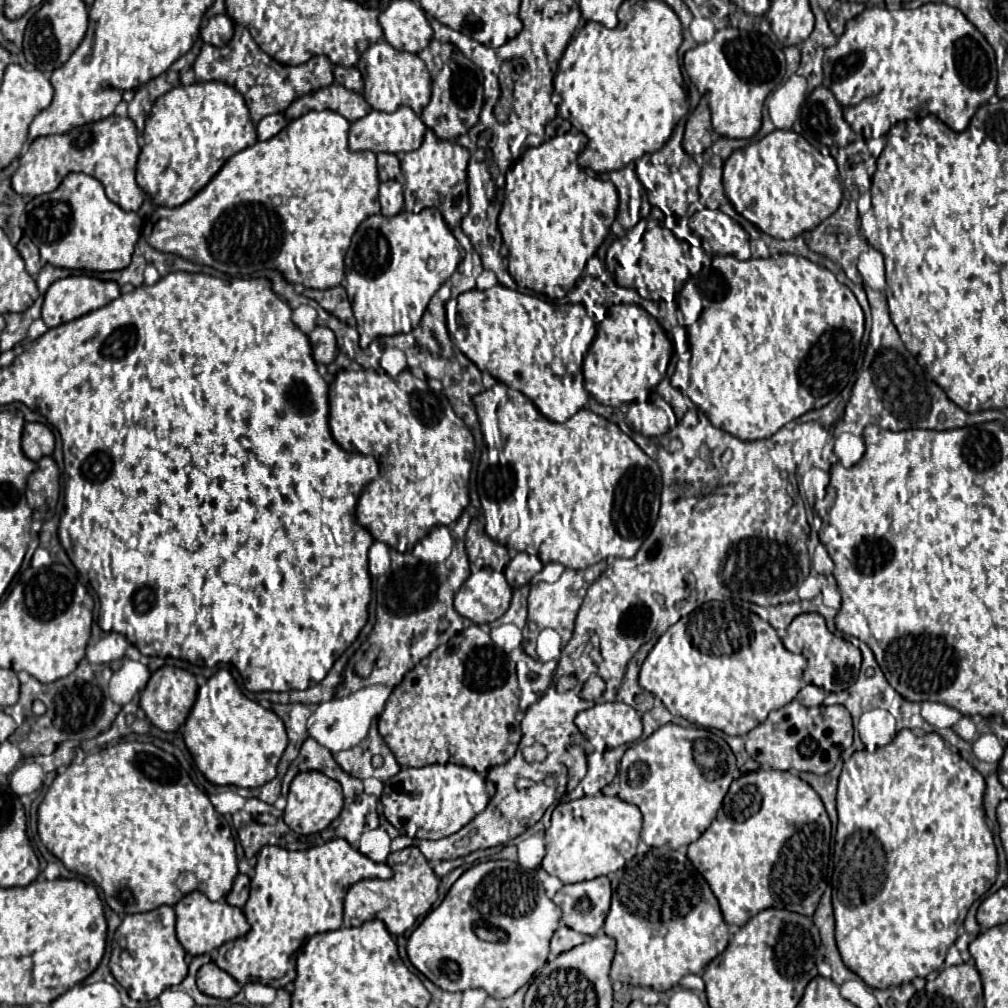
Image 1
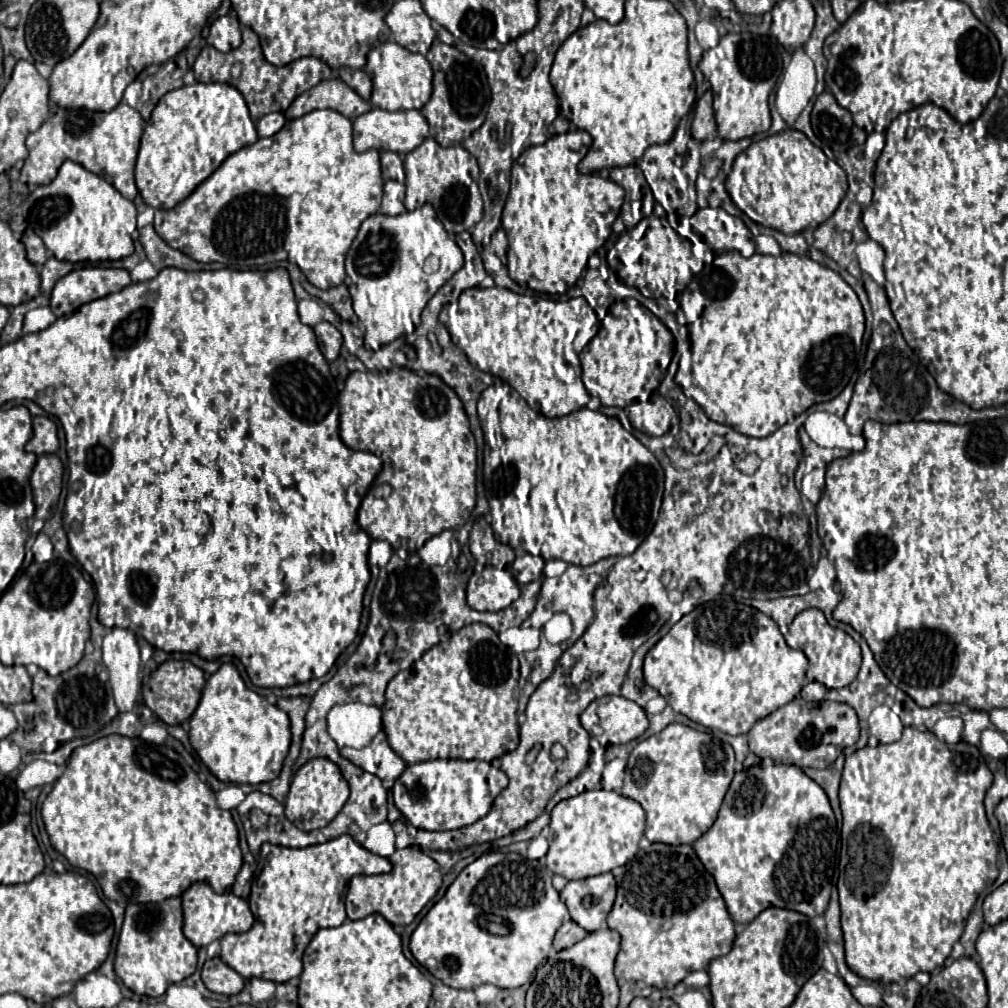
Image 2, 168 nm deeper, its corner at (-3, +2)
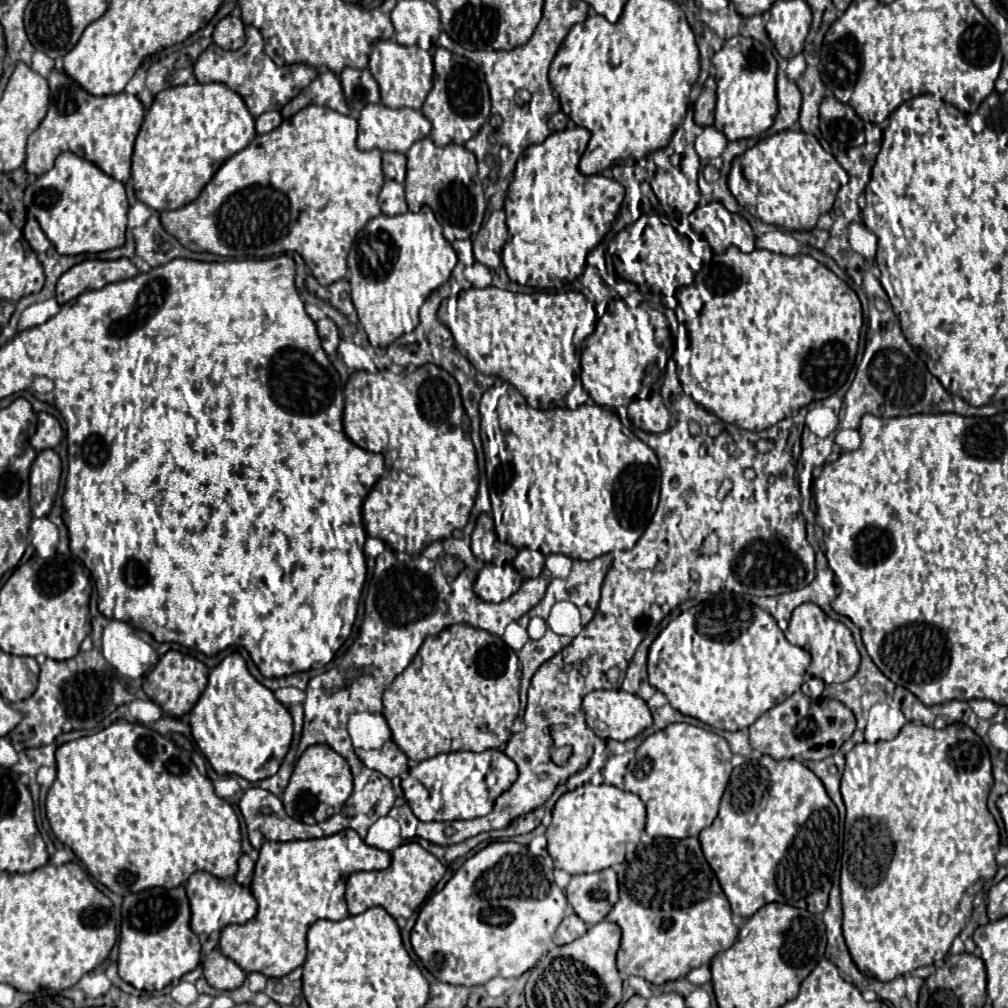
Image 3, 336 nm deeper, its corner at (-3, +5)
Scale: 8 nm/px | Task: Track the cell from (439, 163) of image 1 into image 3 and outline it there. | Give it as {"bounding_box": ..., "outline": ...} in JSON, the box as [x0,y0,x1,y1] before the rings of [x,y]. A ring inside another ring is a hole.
{"bounding_box":[405,138,486,242],"outline":[[[430,138],[418,140],[408,150],[408,176],[406,176],[405,198],[409,211],[418,212],[422,206],[430,206],[436,214],[436,220],[444,228],[444,236],[448,242],[472,238],[482,224],[486,200],[482,186],[478,184],[476,172],[476,156],[458,144],[448,146],[434,146]]]}

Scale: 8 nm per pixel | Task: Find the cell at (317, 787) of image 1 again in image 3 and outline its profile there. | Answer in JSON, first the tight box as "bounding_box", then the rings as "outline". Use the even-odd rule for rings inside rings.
{"bounding_box":[282,744,352,824],"outline":[[[316,744],[310,746],[296,762],[290,782],[282,796],[282,804],[290,818],[306,824],[318,824],[330,818],[332,814],[338,814],[342,804],[348,800],[350,792],[352,792],[352,774],[346,760],[332,748]]]}

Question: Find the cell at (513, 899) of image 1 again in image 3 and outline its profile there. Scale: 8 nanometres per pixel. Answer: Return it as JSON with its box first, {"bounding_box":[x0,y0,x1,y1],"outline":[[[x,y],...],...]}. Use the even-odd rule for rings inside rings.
{"bounding_box":[412,842,566,986],"outline":[[[492,842],[468,858],[448,884],[428,898],[412,928],[412,948],[422,964],[448,984],[478,986],[496,976],[518,978],[546,954],[566,906],[566,896],[552,878],[550,862],[542,862],[540,856],[532,856],[526,846],[516,842]]]}

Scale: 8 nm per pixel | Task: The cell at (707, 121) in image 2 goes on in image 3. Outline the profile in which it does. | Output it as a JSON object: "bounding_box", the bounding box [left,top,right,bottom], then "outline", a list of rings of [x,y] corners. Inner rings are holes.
{"bounding_box":[694,76,716,126],"outline":[[[710,76],[694,104],[694,122],[698,126],[712,126],[714,124],[714,106],[716,106],[716,82]]]}

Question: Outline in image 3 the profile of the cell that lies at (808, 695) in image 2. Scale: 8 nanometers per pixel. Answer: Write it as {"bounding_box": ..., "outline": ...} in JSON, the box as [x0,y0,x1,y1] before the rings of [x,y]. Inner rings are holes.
{"bounding_box":[801,678,824,699],"outline":[[[811,678],[801,687],[802,692],[812,699],[819,699],[824,690],[824,682],[819,678]]]}

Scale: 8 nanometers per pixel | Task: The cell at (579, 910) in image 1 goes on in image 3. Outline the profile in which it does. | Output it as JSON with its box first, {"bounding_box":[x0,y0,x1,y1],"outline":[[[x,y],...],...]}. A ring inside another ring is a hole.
{"bounding_box":[566,868,618,926],"outline":[[[612,868],[594,874],[578,874],[572,876],[566,898],[572,904],[574,912],[586,922],[586,926],[594,926],[606,918],[612,910],[618,894],[618,878]]]}

